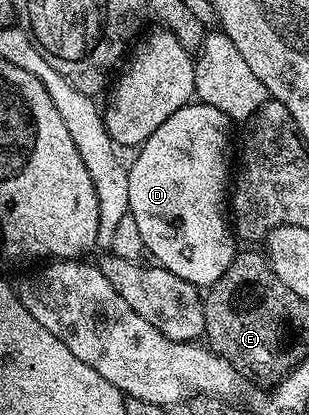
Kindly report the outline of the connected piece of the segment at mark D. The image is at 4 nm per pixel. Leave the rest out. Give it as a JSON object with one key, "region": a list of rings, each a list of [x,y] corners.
{"region":[[[192,100],[187,105],[177,108],[177,112],[173,112],[173,116],[169,116],[169,120],[165,120],[165,124],[161,124],[161,128],[157,128],[157,132],[153,132],[153,136],[149,136],[149,140],[145,140],[142,146],[138,147],[136,154],[139,155],[132,162],[129,162],[127,172],[129,176],[129,213],[133,216],[133,220],[137,220],[137,229],[141,232],[144,251],[148,255],[152,254],[155,257],[152,259],[158,265],[164,266],[169,272],[173,272],[173,276],[181,276],[181,280],[189,280],[189,284],[200,288],[212,286],[223,275],[225,268],[229,268],[229,264],[234,260],[237,253],[236,239],[233,237],[233,230],[229,225],[227,215],[229,210],[227,145],[231,142],[231,129],[233,129],[233,123],[231,119],[225,116],[225,112],[217,112],[217,108],[213,108],[209,104]]]}

